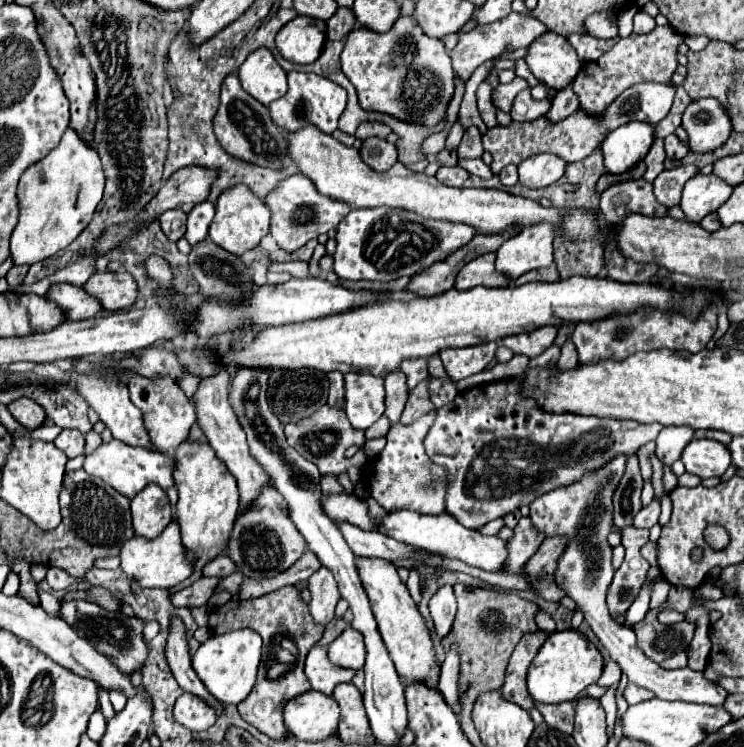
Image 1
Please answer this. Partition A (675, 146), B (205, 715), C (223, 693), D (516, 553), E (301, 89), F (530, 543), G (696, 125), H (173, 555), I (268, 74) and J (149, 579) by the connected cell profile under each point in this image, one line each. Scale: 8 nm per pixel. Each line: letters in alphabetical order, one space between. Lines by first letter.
A
B
C
D F
E
G
H J
I

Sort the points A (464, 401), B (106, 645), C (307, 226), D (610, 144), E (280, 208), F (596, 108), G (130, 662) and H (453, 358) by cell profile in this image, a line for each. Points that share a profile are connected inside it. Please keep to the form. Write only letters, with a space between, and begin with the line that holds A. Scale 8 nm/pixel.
A
B G
C E
D
F
H

